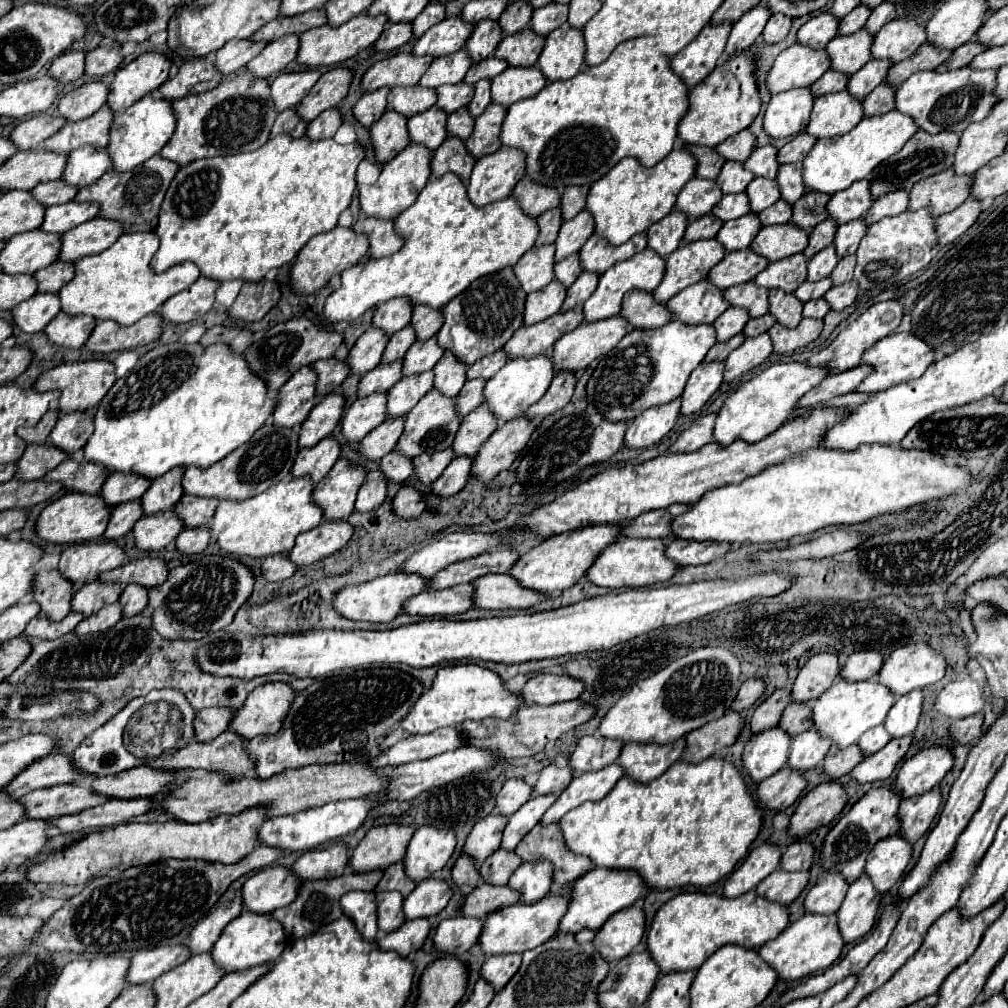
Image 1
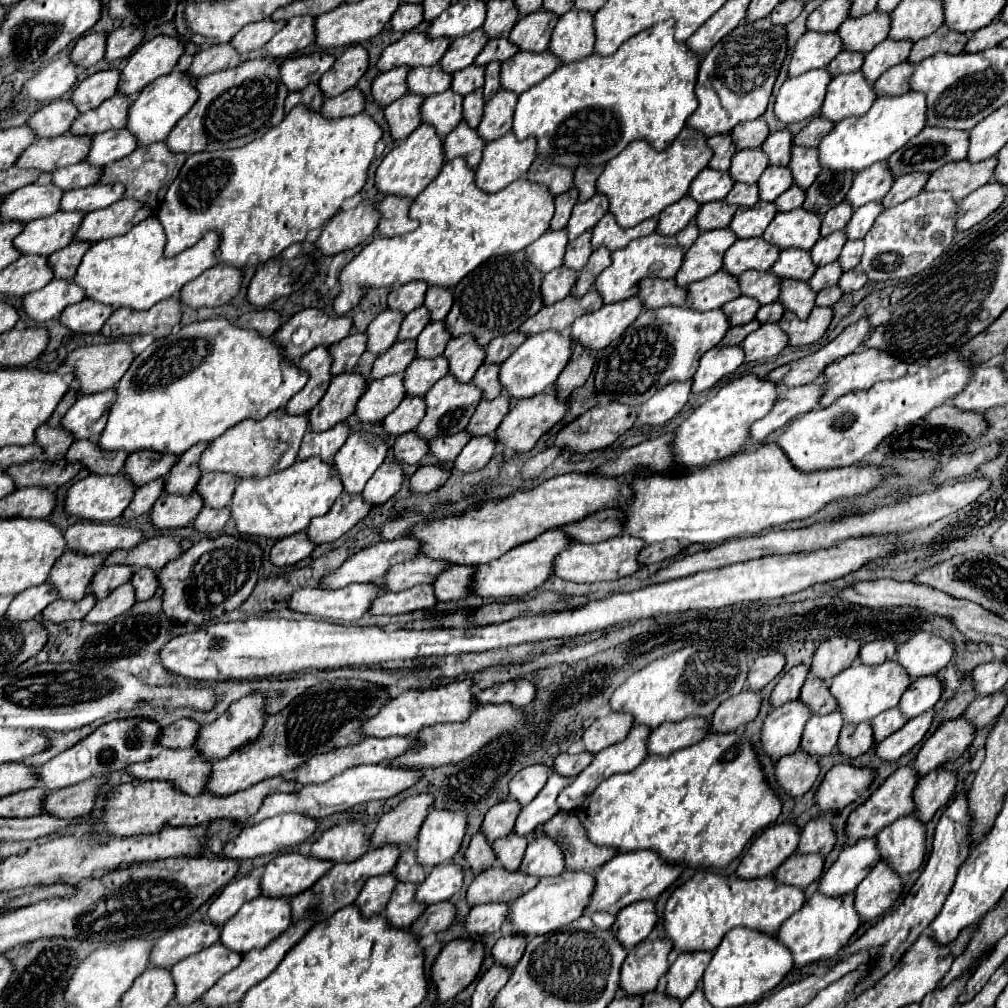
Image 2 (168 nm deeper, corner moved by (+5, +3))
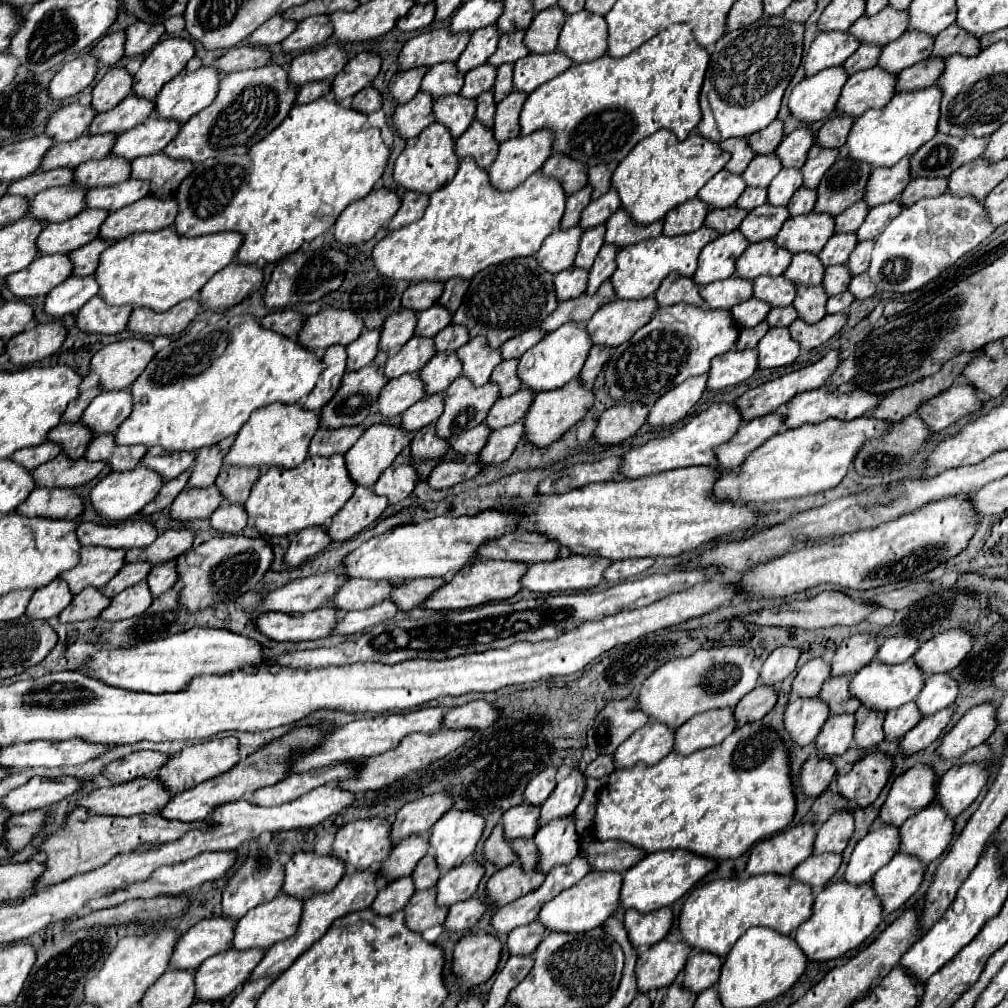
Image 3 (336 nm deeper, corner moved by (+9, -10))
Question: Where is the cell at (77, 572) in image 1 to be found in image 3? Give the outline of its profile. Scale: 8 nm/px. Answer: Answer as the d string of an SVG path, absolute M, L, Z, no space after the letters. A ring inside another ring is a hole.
M128 519L106 525L84 521L78 525L76 533L82 545L102 545L110 549L148 547L158 537L158 529L142 519Z

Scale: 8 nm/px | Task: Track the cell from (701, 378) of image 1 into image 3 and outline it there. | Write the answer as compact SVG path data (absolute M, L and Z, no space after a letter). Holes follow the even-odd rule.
M732 349L716 359L712 359L712 369L708 373L708 389L724 389L740 385L758 369L756 349Z

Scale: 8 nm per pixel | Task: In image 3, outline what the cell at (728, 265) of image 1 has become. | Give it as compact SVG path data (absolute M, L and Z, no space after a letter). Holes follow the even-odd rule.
M774 239L762 243L750 243L750 247L736 261L736 275L744 279L756 279L760 275L782 275L792 261L792 253Z

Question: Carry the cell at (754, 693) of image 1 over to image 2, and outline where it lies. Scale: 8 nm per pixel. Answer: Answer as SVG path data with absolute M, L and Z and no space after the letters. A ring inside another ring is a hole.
M768 652L766 656L758 656L748 672L746 688L752 692L760 692L770 680L774 680L784 668L784 656L780 652Z

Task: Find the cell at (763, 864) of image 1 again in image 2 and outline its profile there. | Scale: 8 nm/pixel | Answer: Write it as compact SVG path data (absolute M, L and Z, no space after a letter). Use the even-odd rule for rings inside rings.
M776 824L764 830L748 848L736 876L742 880L772 876L772 872L796 850L798 828L794 824Z

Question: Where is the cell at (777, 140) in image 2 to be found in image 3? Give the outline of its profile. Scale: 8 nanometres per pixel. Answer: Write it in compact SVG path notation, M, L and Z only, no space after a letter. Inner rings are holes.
M800 127L784 137L784 141L776 149L776 155L782 159L784 167L800 169L806 163L812 145L814 145L814 133L808 127Z

